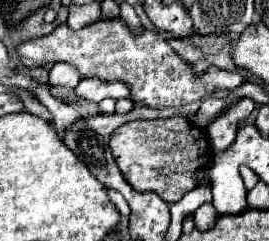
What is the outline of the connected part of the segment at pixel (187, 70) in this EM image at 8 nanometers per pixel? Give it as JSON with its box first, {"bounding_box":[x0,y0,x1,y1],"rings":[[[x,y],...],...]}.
{"bounding_box":[17,19,247,109],"rings":[[[101,19],[79,31],[73,31],[67,25],[59,25],[53,33],[45,37],[21,43],[17,51],[23,59],[67,61],[75,65],[83,73],[83,77],[123,81],[131,89],[133,103],[151,109],[183,107],[203,99],[207,93],[215,93],[219,89],[237,89],[247,81],[241,71],[223,71],[217,67],[211,67],[203,75],[195,75],[191,71],[191,65],[183,61],[161,35],[153,31],[143,31],[141,35],[135,35],[129,31],[123,19]]]}

